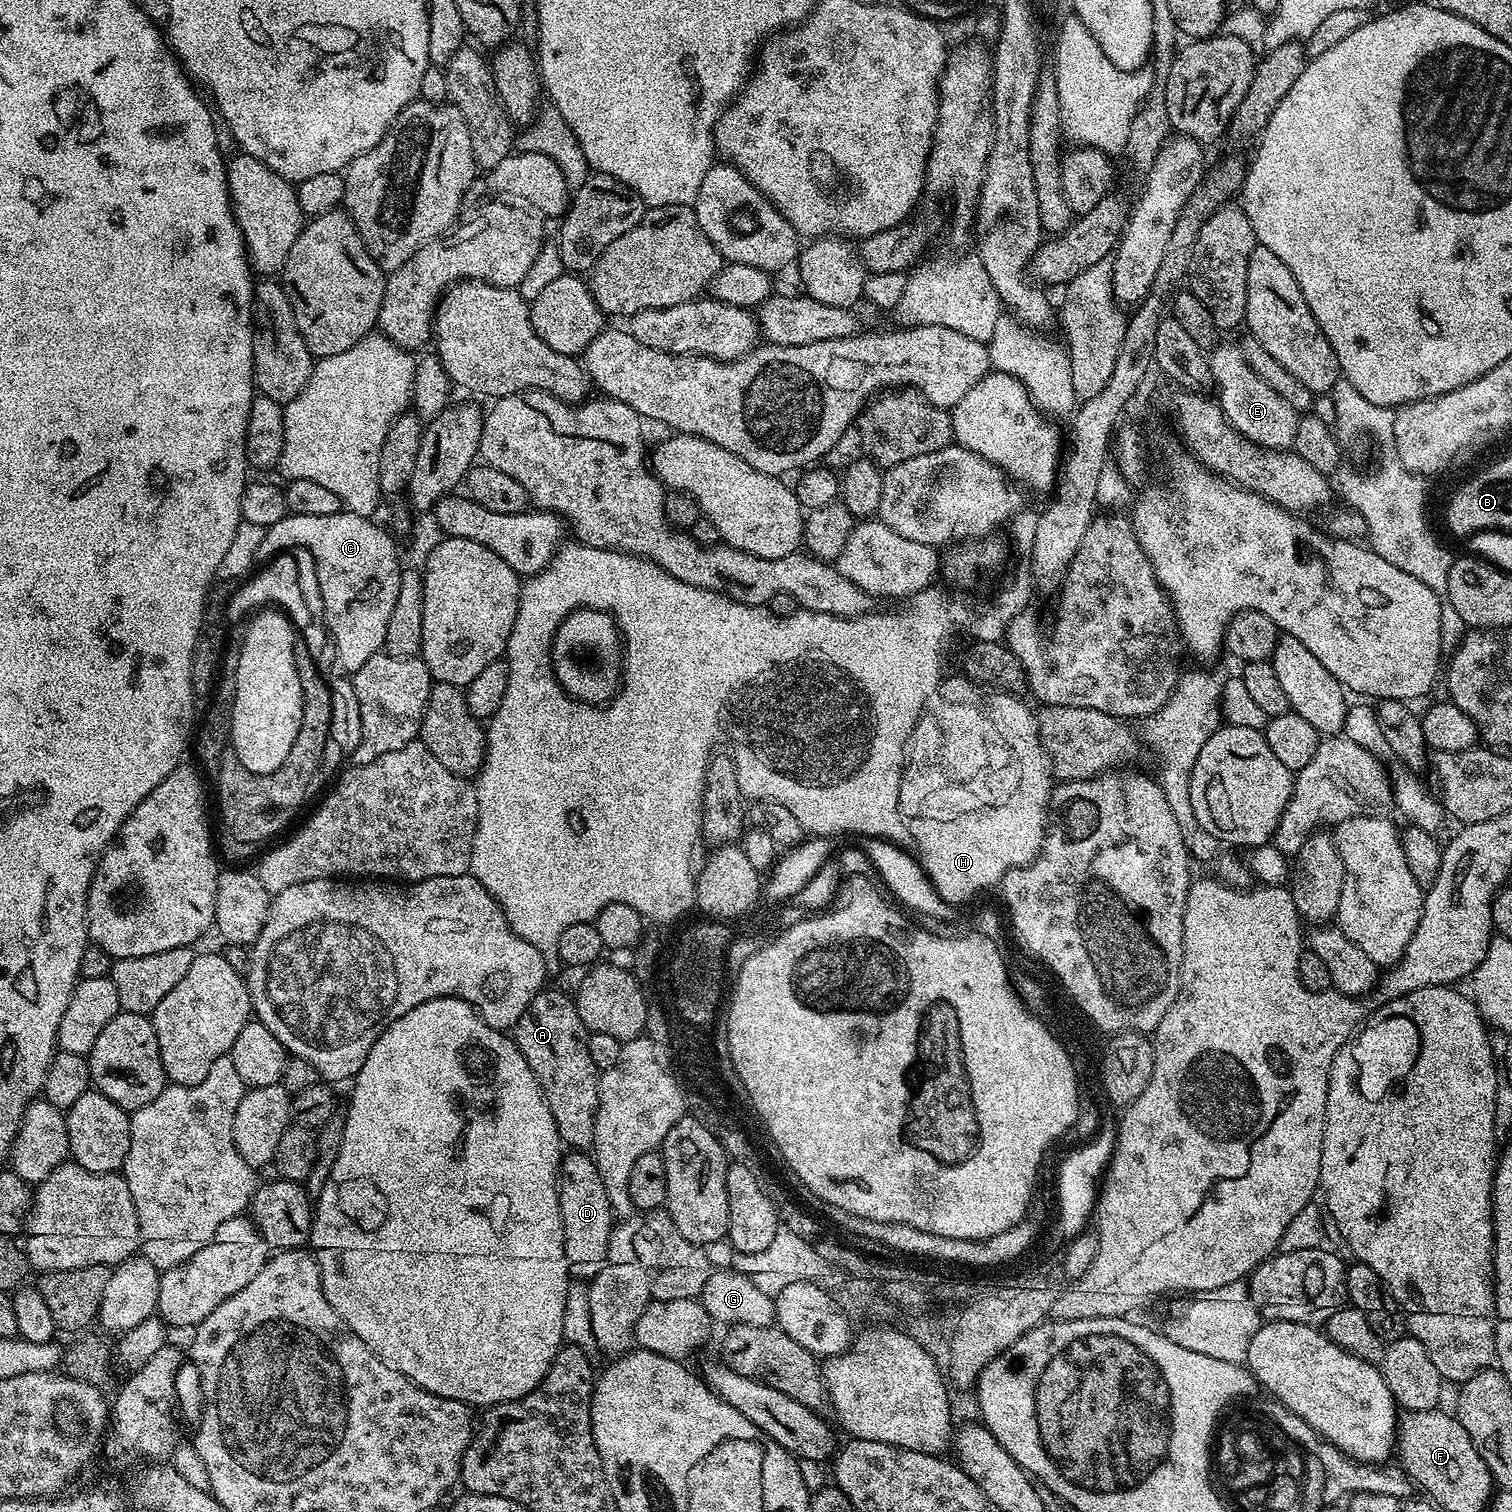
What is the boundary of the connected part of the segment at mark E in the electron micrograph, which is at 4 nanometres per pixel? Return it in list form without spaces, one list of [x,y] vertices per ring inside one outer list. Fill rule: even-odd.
[[[1224,342],[1211,349],[1210,359],[1215,399],[1234,430],[1262,448],[1291,449],[1298,419],[1296,409],[1286,402],[1286,398],[1274,394],[1274,390],[1270,390],[1270,386],[1266,386],[1266,382],[1254,374],[1242,350],[1235,343]]]

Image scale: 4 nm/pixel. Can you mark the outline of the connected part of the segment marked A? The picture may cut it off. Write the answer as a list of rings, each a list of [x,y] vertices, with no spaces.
[[[540,991],[526,1006],[516,1023],[514,1039],[522,1058],[526,1058],[538,1078],[561,1141],[569,1149],[588,1150],[594,1138],[600,1072],[594,1058],[590,1058],[590,1033],[582,1018],[578,1018],[575,999],[569,993],[567,996],[564,992],[548,991]]]

